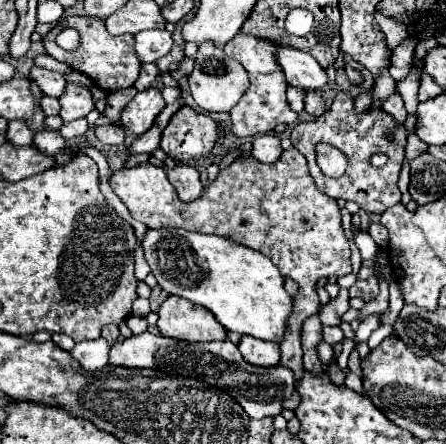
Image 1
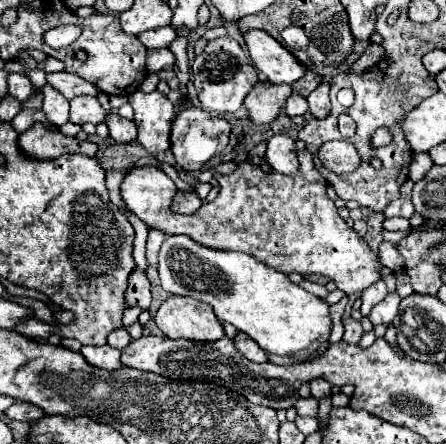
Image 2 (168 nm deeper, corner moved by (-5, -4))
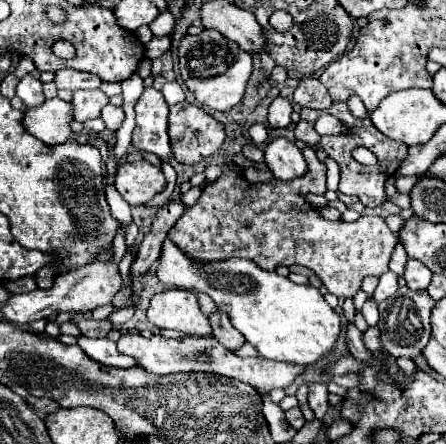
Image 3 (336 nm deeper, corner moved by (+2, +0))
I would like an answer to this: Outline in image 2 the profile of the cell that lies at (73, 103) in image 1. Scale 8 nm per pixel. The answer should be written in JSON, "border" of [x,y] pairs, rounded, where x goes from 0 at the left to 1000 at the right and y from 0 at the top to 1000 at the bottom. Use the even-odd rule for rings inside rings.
{"border":[[[179,214],[170,223],[157,227],[157,273],[161,277],[229,277],[238,264],[238,245],[224,236],[224,227],[215,218],[197,218],[197,214]]]}

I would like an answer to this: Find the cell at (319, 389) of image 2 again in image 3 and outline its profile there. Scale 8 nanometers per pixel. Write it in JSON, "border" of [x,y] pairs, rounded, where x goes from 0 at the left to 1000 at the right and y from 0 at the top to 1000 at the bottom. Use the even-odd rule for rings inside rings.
{"border":[[[697,863],[693,867],[693,917],[702,921],[711,944],[724,944],[733,917],[738,917],[733,912],[733,890],[738,890],[738,881],[733,881],[729,867],[720,867],[720,863]]]}

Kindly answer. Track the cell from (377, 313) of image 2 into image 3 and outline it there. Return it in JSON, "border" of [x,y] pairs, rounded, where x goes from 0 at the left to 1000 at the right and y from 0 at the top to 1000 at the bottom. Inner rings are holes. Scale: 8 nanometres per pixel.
{"border":[[[881,610],[859,615],[859,619],[850,624],[850,642],[845,642],[841,660],[836,660],[841,682],[854,682],[854,678],[863,678],[868,669],[886,664],[886,655],[890,655],[890,651],[895,651],[895,646],[890,646],[890,619],[886,619]]]}

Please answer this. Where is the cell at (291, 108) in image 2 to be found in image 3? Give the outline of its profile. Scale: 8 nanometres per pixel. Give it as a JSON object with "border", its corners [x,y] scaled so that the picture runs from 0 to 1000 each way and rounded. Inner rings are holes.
{"border":[[[621,218],[603,241],[603,264],[599,264],[603,282],[626,286],[626,291],[643,286],[652,277],[652,250],[657,250],[652,232],[643,223],[635,223],[635,218]]]}

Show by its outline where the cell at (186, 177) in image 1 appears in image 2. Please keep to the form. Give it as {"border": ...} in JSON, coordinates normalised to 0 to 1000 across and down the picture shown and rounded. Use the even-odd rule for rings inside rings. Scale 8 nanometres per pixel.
{"border":[[[395,435],[390,453],[386,453],[386,475],[390,480],[413,480],[413,484],[430,484],[444,475],[444,466],[453,462],[448,444],[435,435]]]}

